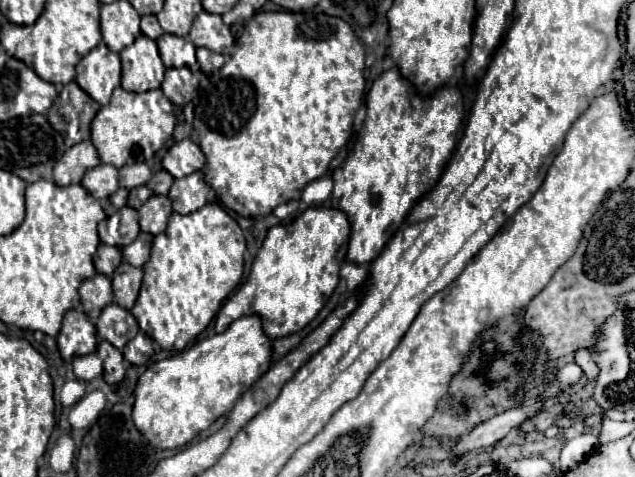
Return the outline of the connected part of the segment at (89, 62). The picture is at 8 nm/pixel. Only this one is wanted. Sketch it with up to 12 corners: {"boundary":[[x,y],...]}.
{"boundary":[[103,42],[77,64],[77,84],[109,104],[121,60]]}

